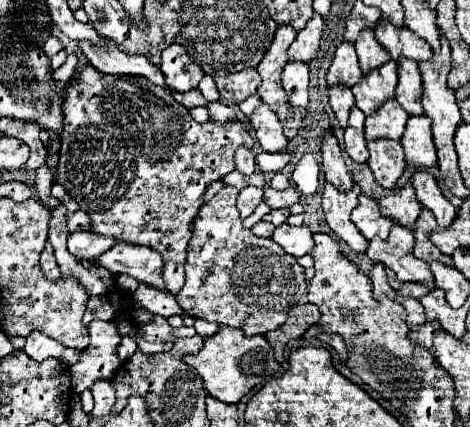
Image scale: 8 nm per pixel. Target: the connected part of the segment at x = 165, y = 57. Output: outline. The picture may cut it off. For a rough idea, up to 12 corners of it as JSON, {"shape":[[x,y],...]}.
{"shape":[[181,45],[161,53],[167,87],[195,89],[205,75]]}

